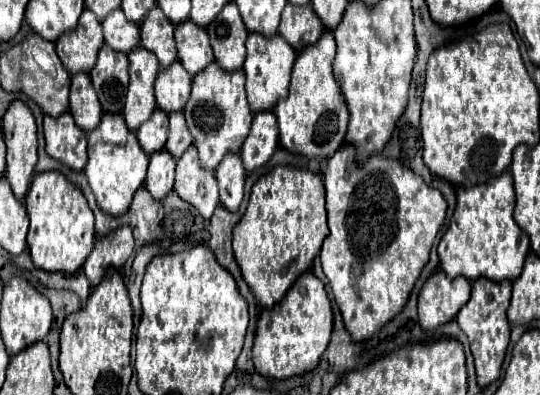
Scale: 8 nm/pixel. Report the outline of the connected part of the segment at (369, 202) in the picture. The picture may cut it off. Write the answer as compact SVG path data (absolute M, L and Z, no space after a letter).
M342 145L330 159L328 159L328 167L324 171L324 187L326 187L326 211L328 211L328 227L330 227L330 235L324 239L324 245L322 245L322 251L320 251L320 259L322 259L322 269L324 269L324 275L332 287L332 293L334 293L334 299L338 303L338 309L342 313L342 319L344 319L344 325L346 325L346 331L350 333L350 339L354 343L360 343L360 341L368 341L372 335L376 335L388 321L392 321L406 305L412 289L414 289L414 283L418 281L424 265L428 263L428 257L430 257L430 249L432 249L432 243L438 235L438 231L442 229L444 221L446 221L446 199L430 185L424 183L424 179L420 179L410 167L402 165L400 161L396 159L390 159L390 157L382 157L382 155L372 155L368 157L366 165L360 167L356 165L354 161L356 157L356 151L352 145Z

